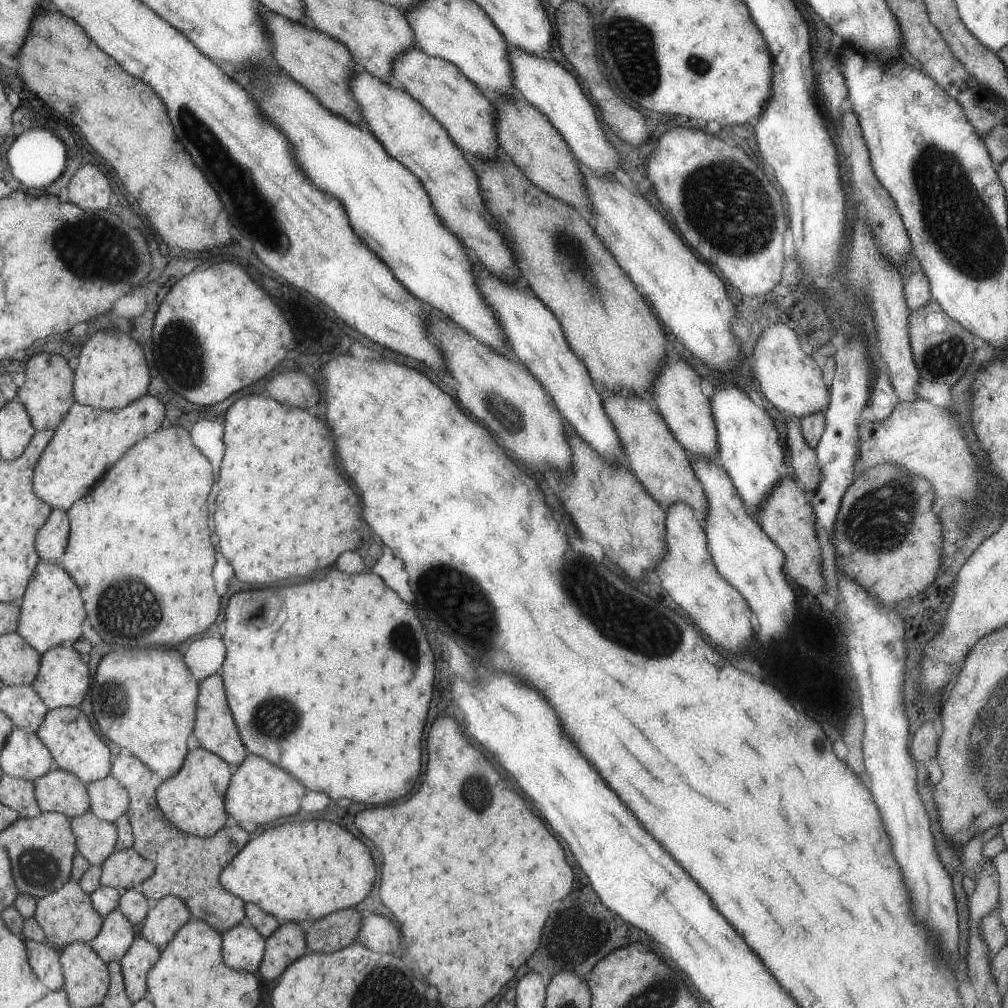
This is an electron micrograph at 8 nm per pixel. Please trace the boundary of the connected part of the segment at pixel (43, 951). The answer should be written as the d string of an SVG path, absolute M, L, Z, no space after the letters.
M29 941L25 946L27 946L27 964L31 966L33 974L49 991L63 988L64 978L59 962L59 949L47 942Z

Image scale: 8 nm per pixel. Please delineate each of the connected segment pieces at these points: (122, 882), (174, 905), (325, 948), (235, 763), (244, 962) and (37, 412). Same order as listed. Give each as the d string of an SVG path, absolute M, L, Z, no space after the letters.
M128 848L113 851L100 864L99 884L120 891L137 888L140 882L154 873L154 866L141 858L135 850Z
M166 896L153 902L141 926L141 936L151 944L162 948L175 936L180 926L191 920L187 905L174 896Z
M349 907L314 921L304 934L306 952L327 954L353 944L357 938L362 917L354 907Z
M213 673L198 681L198 695L196 698L196 716L193 734L198 740L199 747L222 758L232 769L238 767L246 757L246 748L237 732L235 721L227 706L226 694L219 673Z
M243 922L220 935L223 964L236 971L257 975L264 953L264 938L258 930Z
M55 354L31 356L25 364L25 380L17 389L17 400L25 407L31 426L35 431L54 431L69 407L74 403L72 380L74 370L67 365L67 359Z

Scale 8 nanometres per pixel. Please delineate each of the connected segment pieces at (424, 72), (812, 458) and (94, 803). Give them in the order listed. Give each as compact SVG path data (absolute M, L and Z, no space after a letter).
M415 45L399 53L392 62L391 75L445 129L466 156L496 159L496 132L491 98L483 94L450 62L427 56Z
M786 416L784 425L789 460L791 460L791 468L795 474L795 484L805 493L814 492L820 481L816 452L806 445L800 426L797 426L792 417Z
M110 774L98 781L86 784L90 811L102 821L114 823L118 816L125 814L128 807L128 792Z

